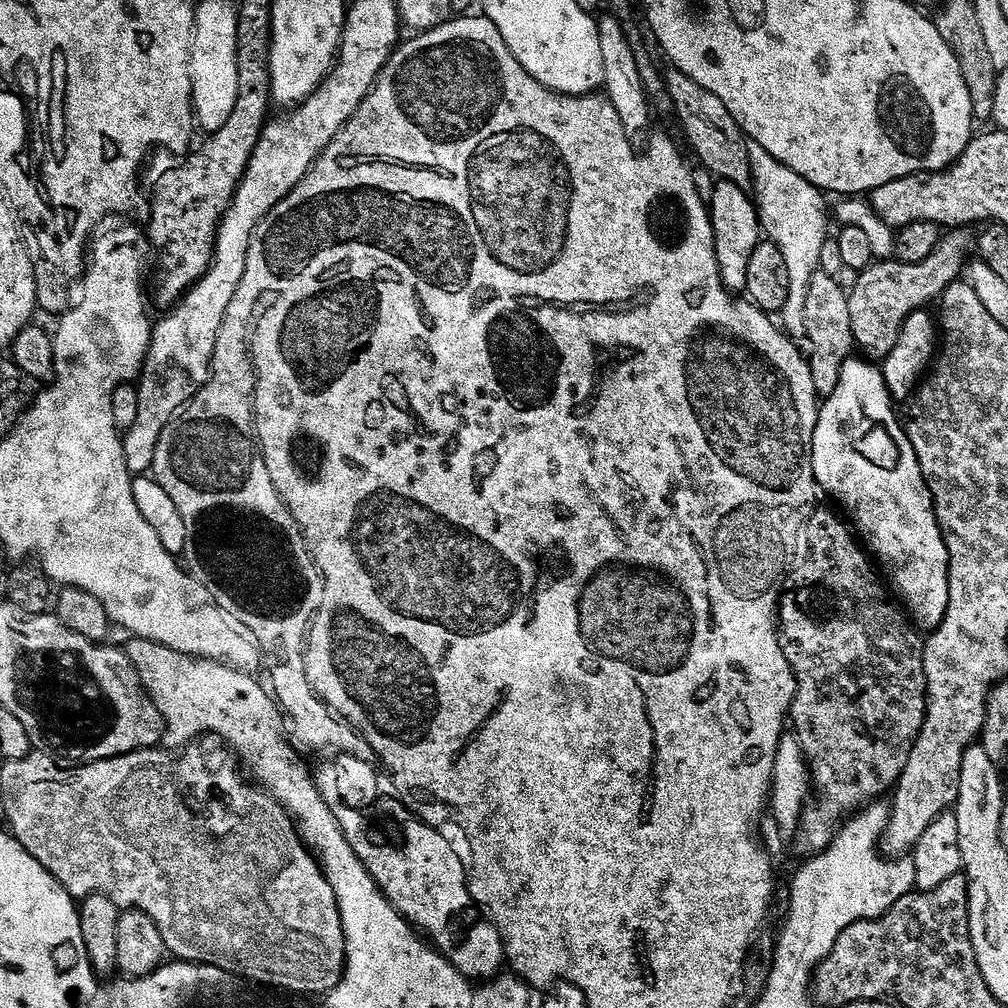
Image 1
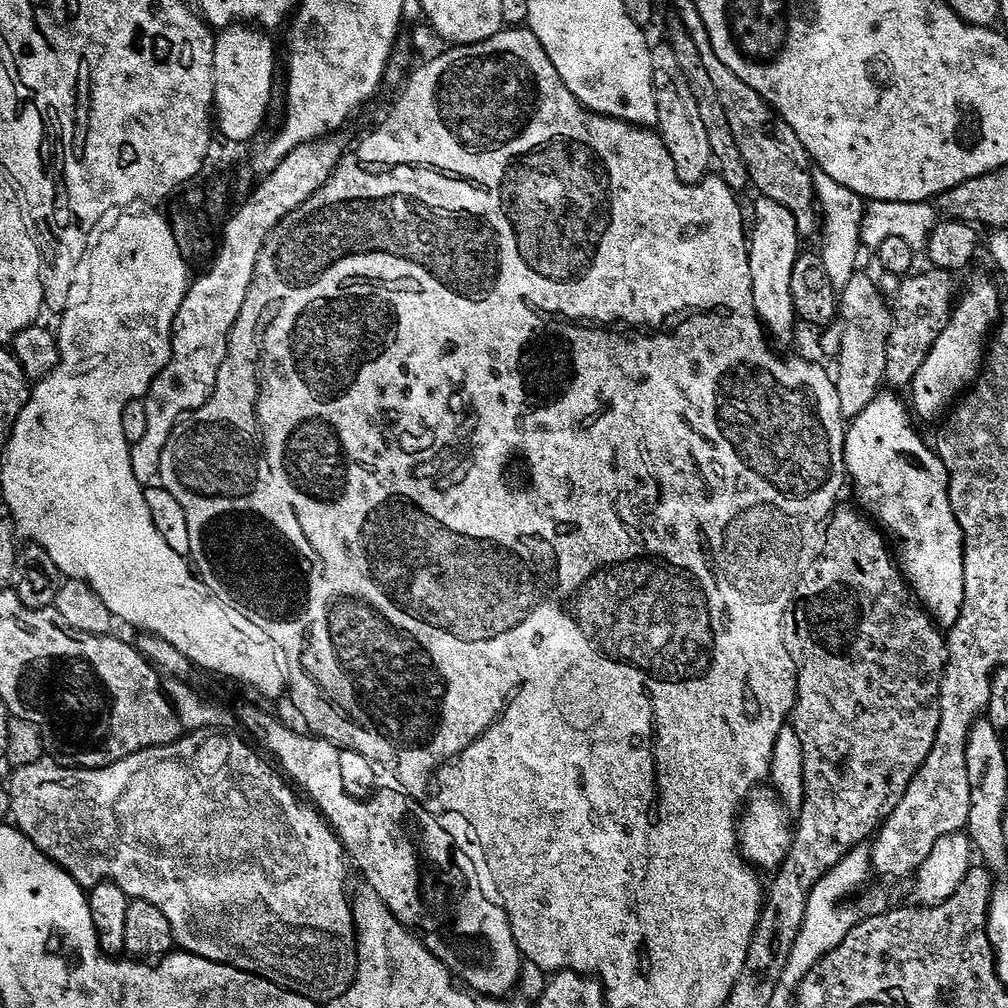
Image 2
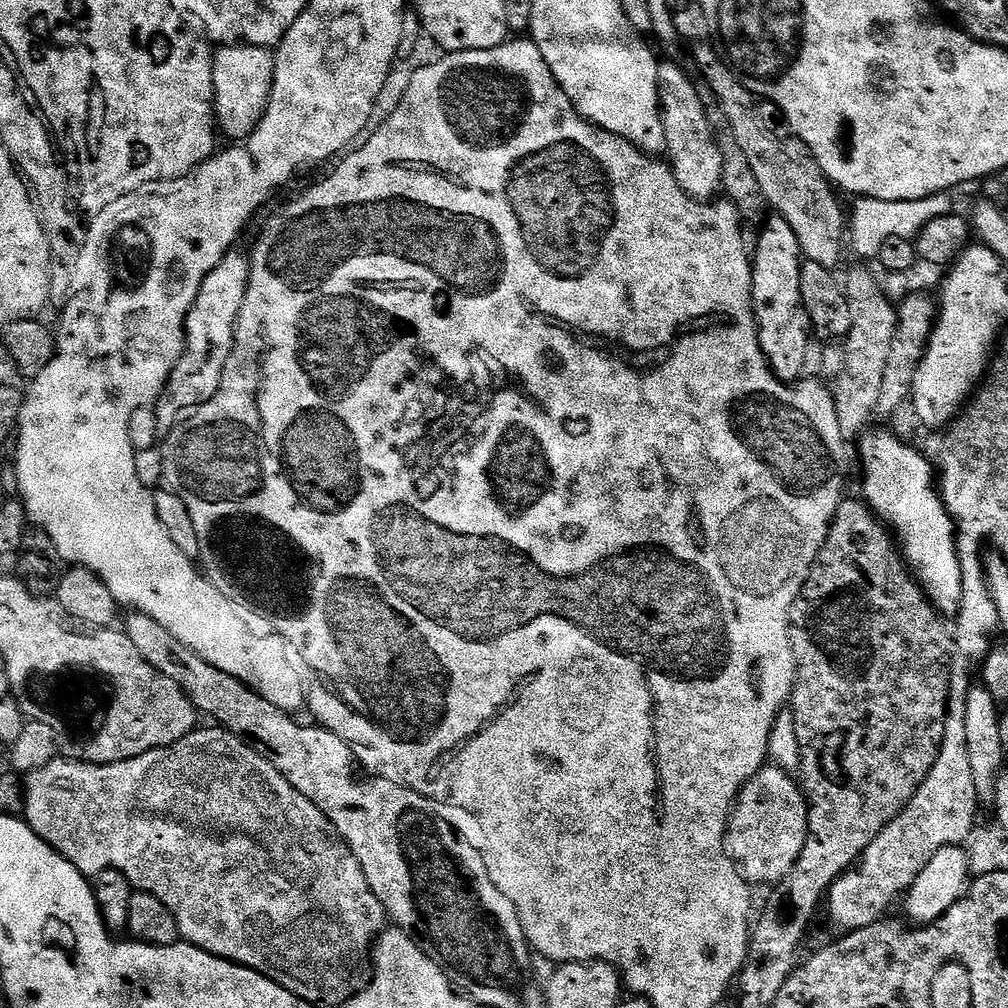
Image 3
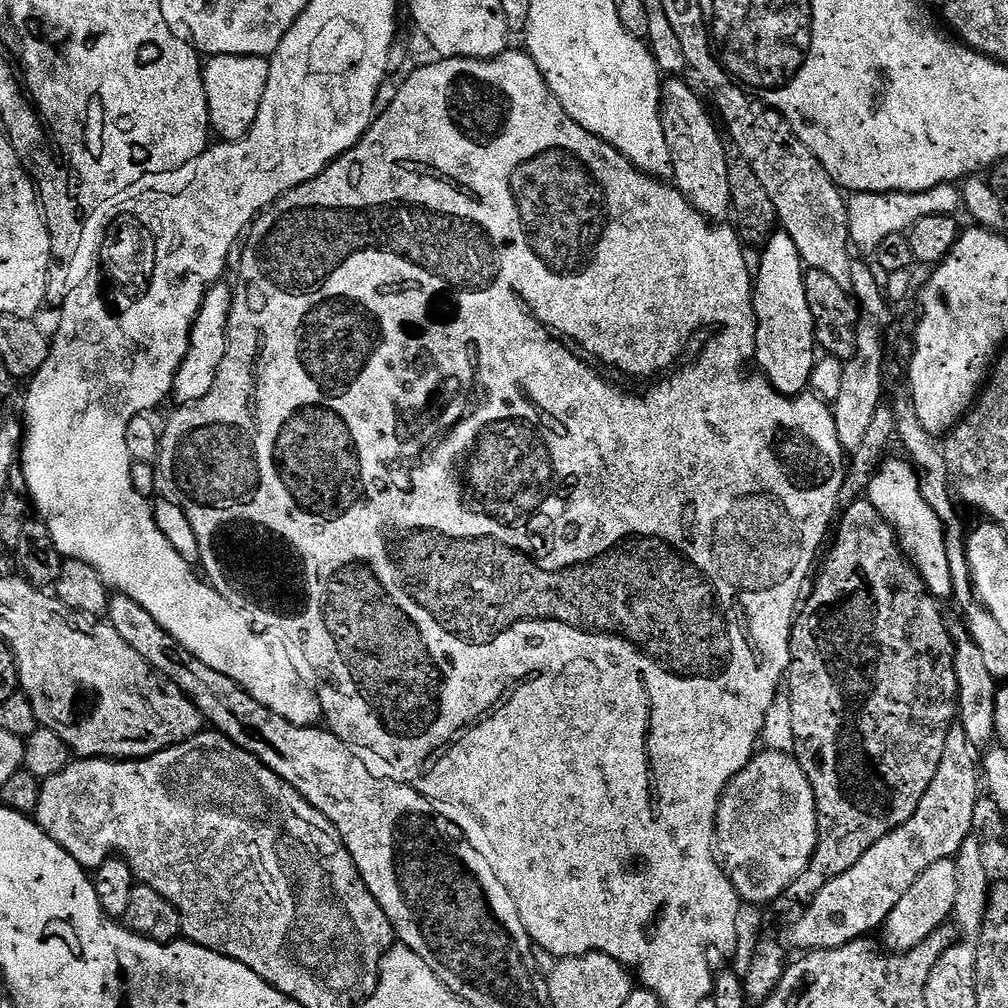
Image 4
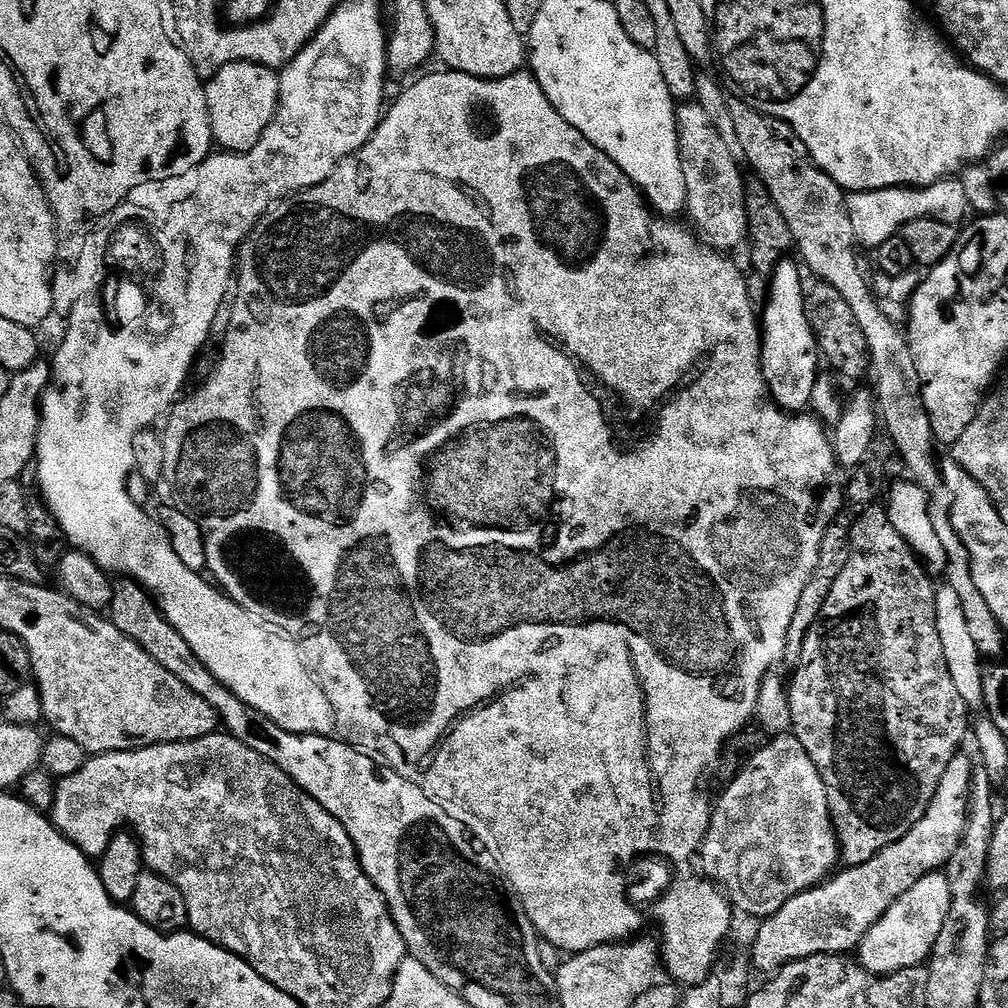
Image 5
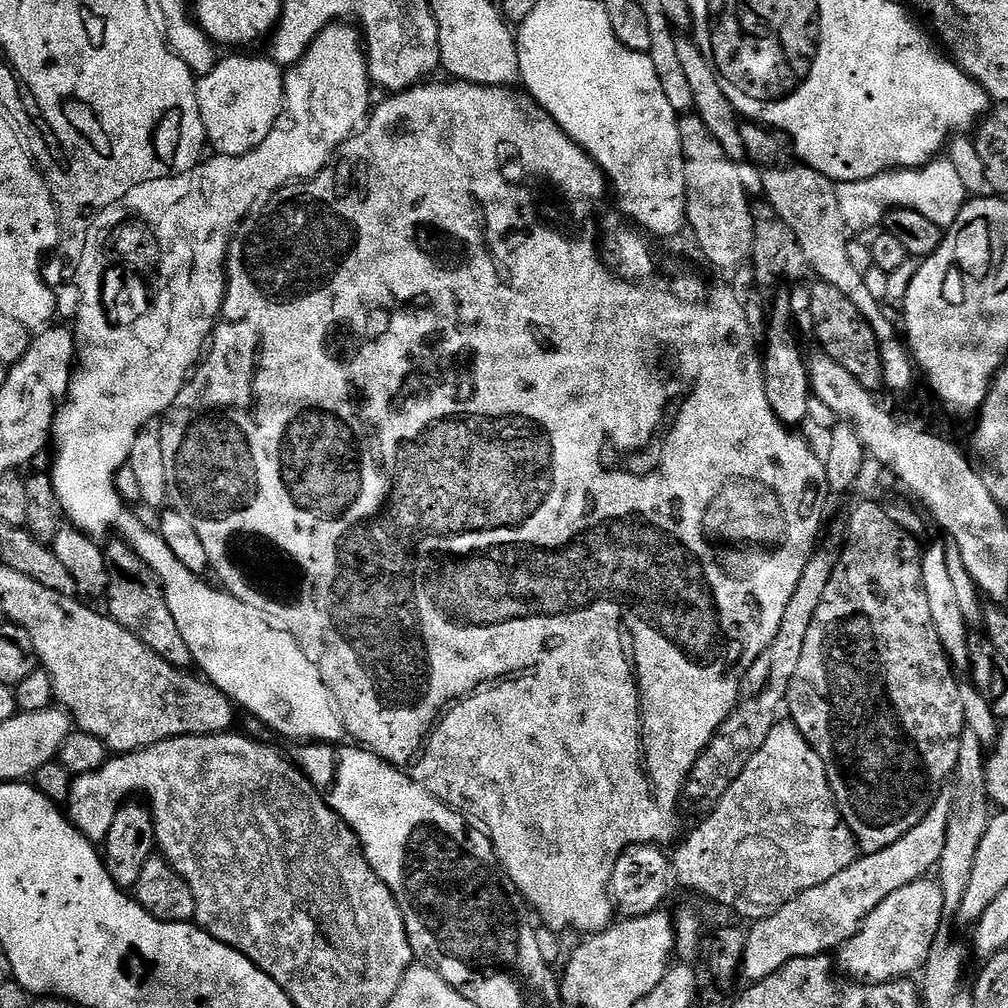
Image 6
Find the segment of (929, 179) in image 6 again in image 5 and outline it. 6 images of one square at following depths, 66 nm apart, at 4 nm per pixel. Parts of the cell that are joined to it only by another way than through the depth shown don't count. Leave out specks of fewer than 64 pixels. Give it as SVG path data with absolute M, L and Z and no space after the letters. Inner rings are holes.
M941 178L927 186L917 188L920 188L917 192L903 192L904 188L899 186L851 193L847 197L846 203L850 214L850 226L854 226L857 241L863 247L865 244L868 250L875 250L882 242L886 242L886 238L890 234L890 228L884 221L888 216L888 208L905 208L909 217L931 216L934 220L941 220L953 226L959 225L969 215L970 207L959 179ZM868 208L870 211L876 212L876 216L880 220L868 220Z

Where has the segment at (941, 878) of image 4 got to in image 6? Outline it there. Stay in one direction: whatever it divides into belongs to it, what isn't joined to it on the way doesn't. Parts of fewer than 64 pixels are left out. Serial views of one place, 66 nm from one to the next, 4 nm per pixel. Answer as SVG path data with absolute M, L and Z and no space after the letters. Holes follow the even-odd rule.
M932 878L915 880L910 886L902 886L902 890L894 890L886 902L877 906L860 929L838 949L838 964L844 967L843 975L857 982L881 984L919 973L944 922L946 892L937 884Z

